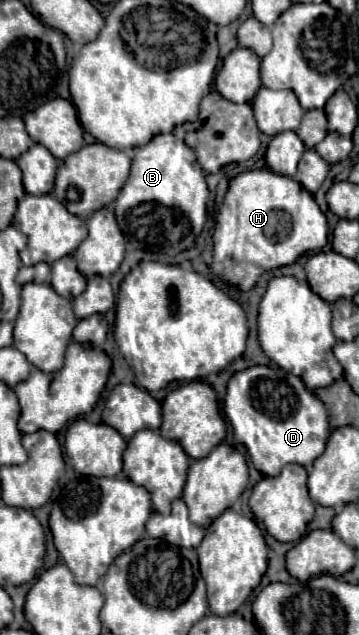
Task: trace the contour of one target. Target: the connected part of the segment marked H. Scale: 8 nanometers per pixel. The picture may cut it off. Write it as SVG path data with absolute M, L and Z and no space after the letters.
M271 169L237 175L229 183L213 233L213 273L241 291L251 291L265 271L291 265L305 251L325 247L327 219L311 193L307 193L305 207L299 207L301 189L301 183Z

